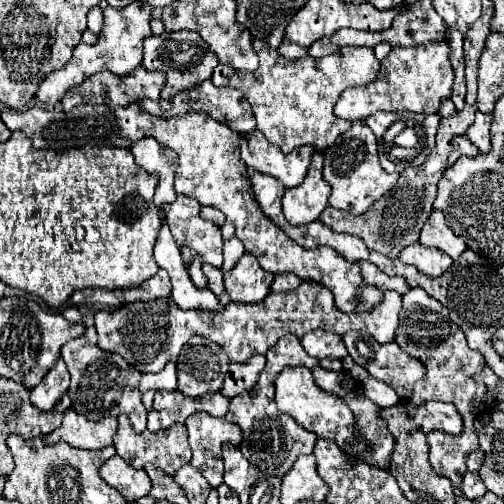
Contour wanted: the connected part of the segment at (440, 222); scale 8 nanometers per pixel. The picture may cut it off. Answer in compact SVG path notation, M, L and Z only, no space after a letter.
M431 210L427 222L421 230L419 242L425 246L433 246L433 248L443 250L453 260L457 260L463 254L463 250L467 248L465 242L459 236L455 236L451 232L451 228L445 224L445 214L439 210Z

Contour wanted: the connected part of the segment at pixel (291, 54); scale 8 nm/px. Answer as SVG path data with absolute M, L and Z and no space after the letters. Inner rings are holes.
M283 40L281 42L281 46L279 46L279 52L285 56L285 58L301 58L301 56L305 56L307 54L307 48L303 48L303 46L299 46L299 44L293 44L293 42L289 42L289 40Z

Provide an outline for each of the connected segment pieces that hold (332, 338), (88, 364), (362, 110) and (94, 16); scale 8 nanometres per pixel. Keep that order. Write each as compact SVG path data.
M325 330L309 332L301 338L301 344L310 356L321 360L336 354L337 359L342 359L348 355L347 349L340 335Z
M87 328L83 336L67 342L61 348L61 360L65 360L69 372L71 372L71 386L67 396L71 398L71 408L75 412L79 412L81 416L89 418L89 420L103 420L103 418L117 418L121 414L125 414L135 432L143 432L147 426L147 412L143 408L141 402L141 392L139 392L139 380L141 380L141 372L137 372L137 368L133 368L131 364L127 364L125 360L121 360L121 356L117 354L109 354L103 352L97 346L97 332L95 328Z
M429 42L411 48L393 48L389 56L381 62L379 76L367 84L365 88L349 88L345 90L337 104L335 116L345 120L365 120L377 110L391 110L391 112L423 112L431 114L437 112L439 100L451 96L453 86L453 66L449 64L449 44L445 42Z
M96 6L89 12L89 30L93 34L99 34L103 27L103 10Z

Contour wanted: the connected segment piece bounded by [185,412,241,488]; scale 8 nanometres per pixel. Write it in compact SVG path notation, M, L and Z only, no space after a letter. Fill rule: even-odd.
M205 412L189 416L189 420L185 420L185 426L189 430L189 444L193 448L191 466L203 472L207 482L217 488L223 482L221 446L223 442L239 446L241 428L227 422L225 418L213 418Z

